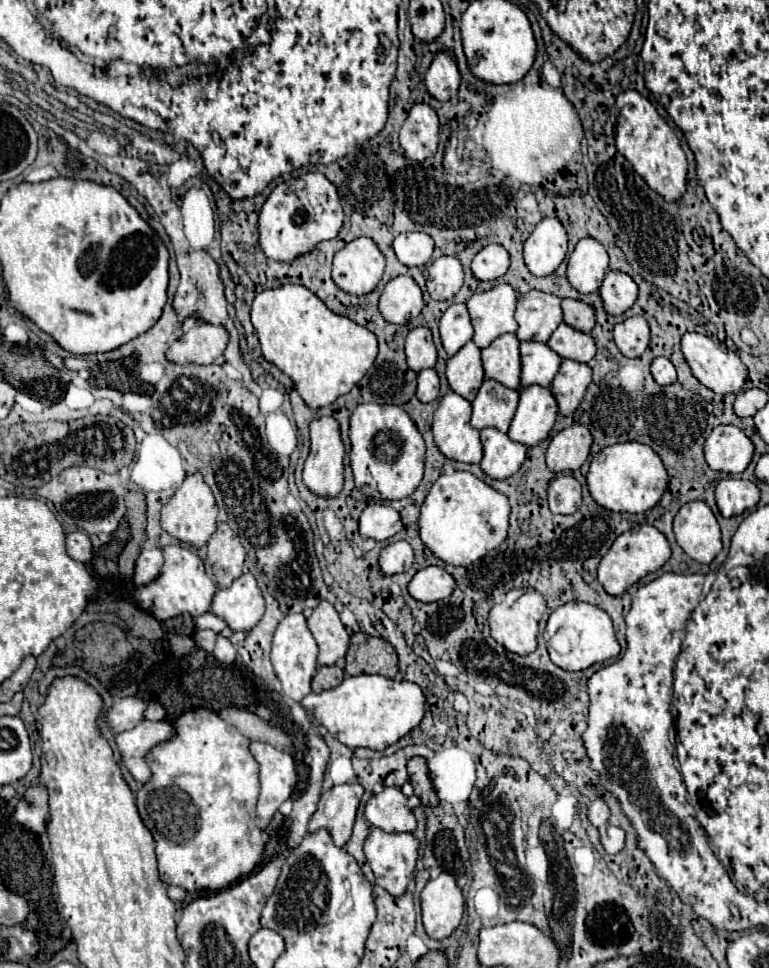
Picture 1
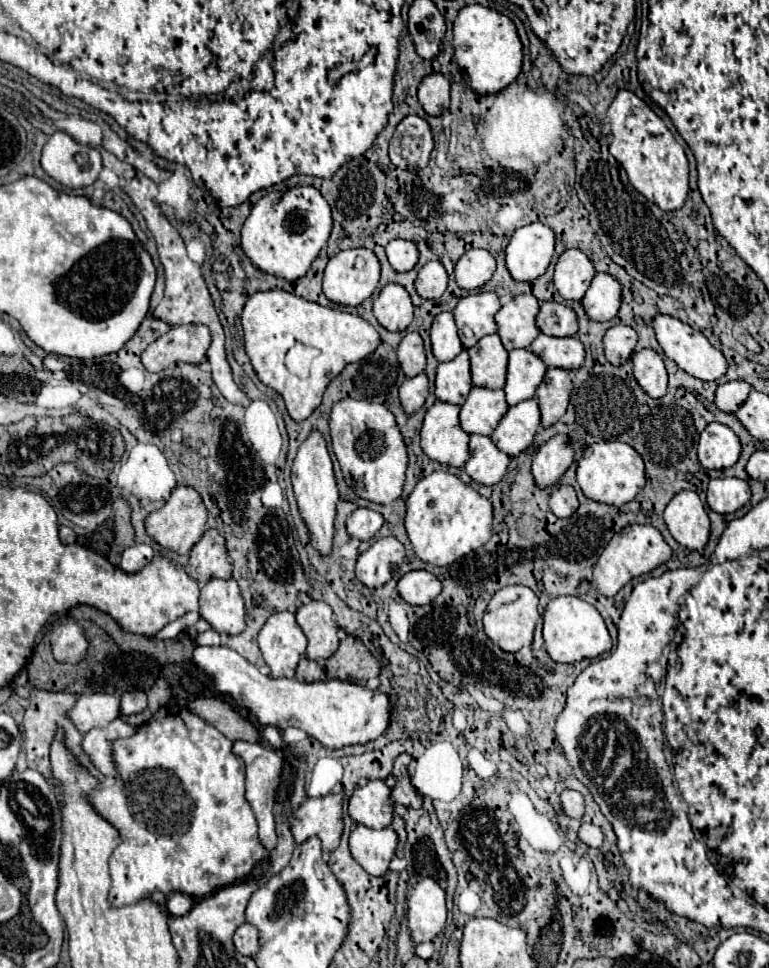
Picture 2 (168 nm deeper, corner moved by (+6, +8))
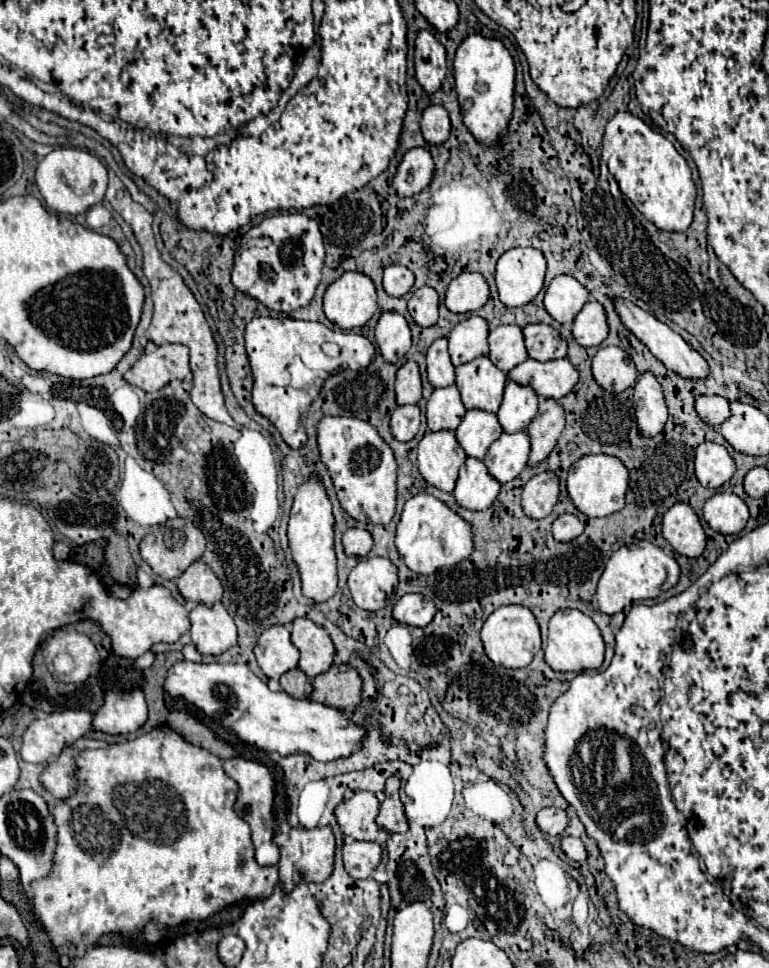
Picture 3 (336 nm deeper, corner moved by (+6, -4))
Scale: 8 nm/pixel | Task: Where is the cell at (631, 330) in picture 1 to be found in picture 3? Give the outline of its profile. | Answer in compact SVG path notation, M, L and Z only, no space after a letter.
M620 347L598 349L592 359L594 381L612 393L622 393L636 383L636 367L632 367L630 357Z

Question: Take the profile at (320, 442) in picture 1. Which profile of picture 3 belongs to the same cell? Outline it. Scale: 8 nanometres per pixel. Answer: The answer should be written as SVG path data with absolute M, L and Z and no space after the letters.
M316 475L298 489L288 521L288 545L302 581L302 595L312 603L324 603L336 595L336 555L334 555L334 515L332 505Z

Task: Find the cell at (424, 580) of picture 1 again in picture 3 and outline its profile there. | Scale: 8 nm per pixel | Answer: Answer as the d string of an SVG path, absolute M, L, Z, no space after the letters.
M410 593L398 599L394 605L392 617L398 623L410 625L410 627L426 627L436 613L436 607L432 601L426 601L420 593Z

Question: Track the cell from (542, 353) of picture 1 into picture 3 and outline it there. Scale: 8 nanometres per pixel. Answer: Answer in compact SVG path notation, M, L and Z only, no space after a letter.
M508 381L502 405L496 413L504 433L526 431L536 413L538 413L538 395L530 387L516 387L516 383Z

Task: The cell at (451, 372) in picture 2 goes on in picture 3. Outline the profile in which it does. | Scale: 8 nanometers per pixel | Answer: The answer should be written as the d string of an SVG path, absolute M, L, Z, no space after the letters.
M456 385L434 389L426 403L428 431L454 431L460 425L464 413L466 409L460 401L460 391L456 391Z

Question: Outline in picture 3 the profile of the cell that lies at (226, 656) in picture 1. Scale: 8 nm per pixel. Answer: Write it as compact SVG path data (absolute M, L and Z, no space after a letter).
M180 661L168 669L164 689L172 697L196 705L220 727L232 729L240 741L266 753L278 753L282 757L308 753L318 761L334 761L352 755L364 739L364 727L354 725L340 709L310 699L294 699L284 691L274 693L246 665Z

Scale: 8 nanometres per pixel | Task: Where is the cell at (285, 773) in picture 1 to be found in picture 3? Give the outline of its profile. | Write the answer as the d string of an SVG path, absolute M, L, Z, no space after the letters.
M232 757L228 761L224 761L224 771L230 779L234 779L238 783L238 799L236 799L236 813L238 817L242 817L250 829L252 829L252 841L254 841L254 849L256 849L256 863L258 865L276 865L280 859L278 847L272 843L272 801L274 801L274 781L270 771L254 761L242 759L242 757Z

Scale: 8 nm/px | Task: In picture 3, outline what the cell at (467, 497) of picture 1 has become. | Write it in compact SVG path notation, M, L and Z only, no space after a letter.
M418 493L404 503L404 511L400 515L396 527L396 549L402 555L404 563L420 575L430 575L440 567L456 565L474 551L472 547L472 527L464 523L452 509L448 509L442 501L428 493Z

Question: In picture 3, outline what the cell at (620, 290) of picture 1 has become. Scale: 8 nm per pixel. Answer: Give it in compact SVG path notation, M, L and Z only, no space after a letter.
M588 301L576 315L572 337L582 347L598 347L608 337L608 323L604 309L596 301Z

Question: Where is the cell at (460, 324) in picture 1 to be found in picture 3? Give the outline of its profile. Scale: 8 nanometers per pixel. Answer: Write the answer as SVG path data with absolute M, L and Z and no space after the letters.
M436 339L428 349L428 381L434 389L454 385L454 365L448 359L448 343L446 339Z

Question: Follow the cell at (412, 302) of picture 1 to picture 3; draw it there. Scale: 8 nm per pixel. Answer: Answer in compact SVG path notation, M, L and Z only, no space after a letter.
M382 313L376 325L376 343L386 363L402 361L412 345L410 327L406 319L396 313Z

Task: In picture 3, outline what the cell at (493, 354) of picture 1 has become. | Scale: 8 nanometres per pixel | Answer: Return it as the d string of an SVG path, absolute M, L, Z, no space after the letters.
M480 357L456 369L456 387L466 409L496 413L502 401L506 375L488 359Z

